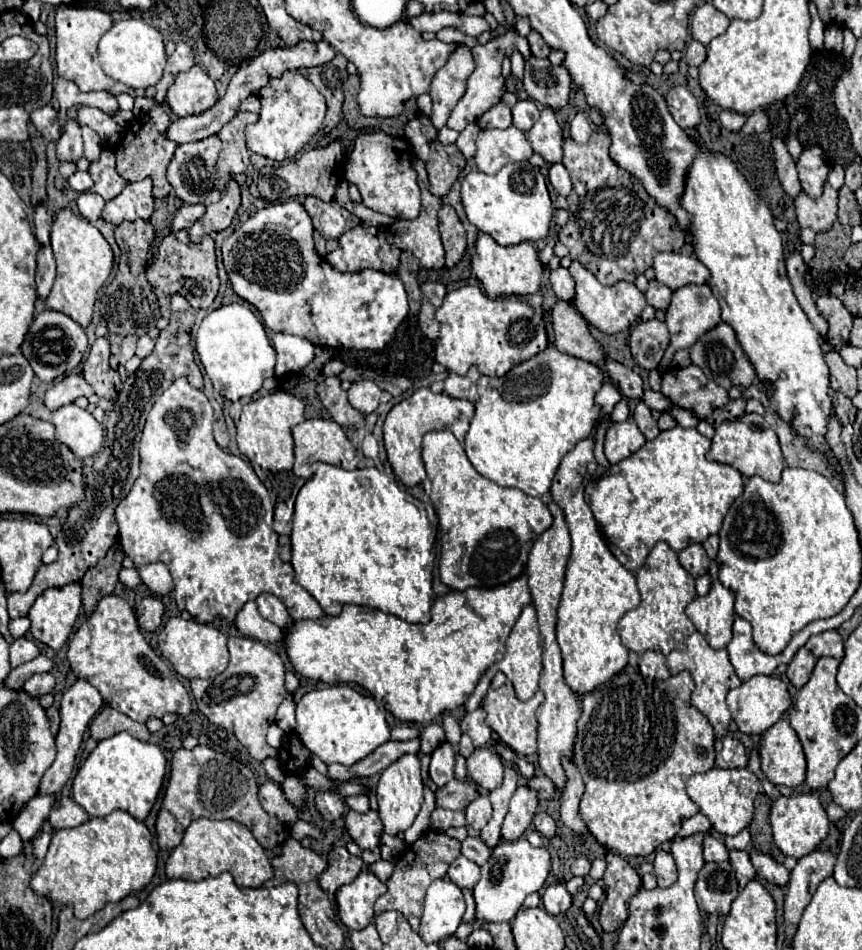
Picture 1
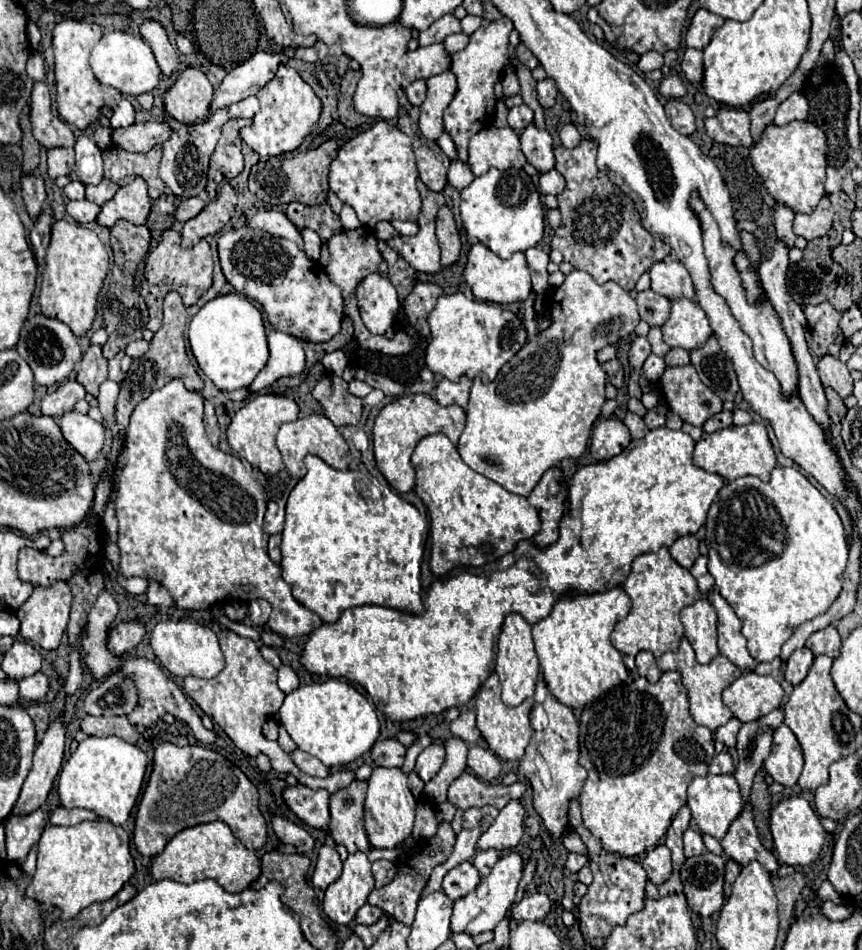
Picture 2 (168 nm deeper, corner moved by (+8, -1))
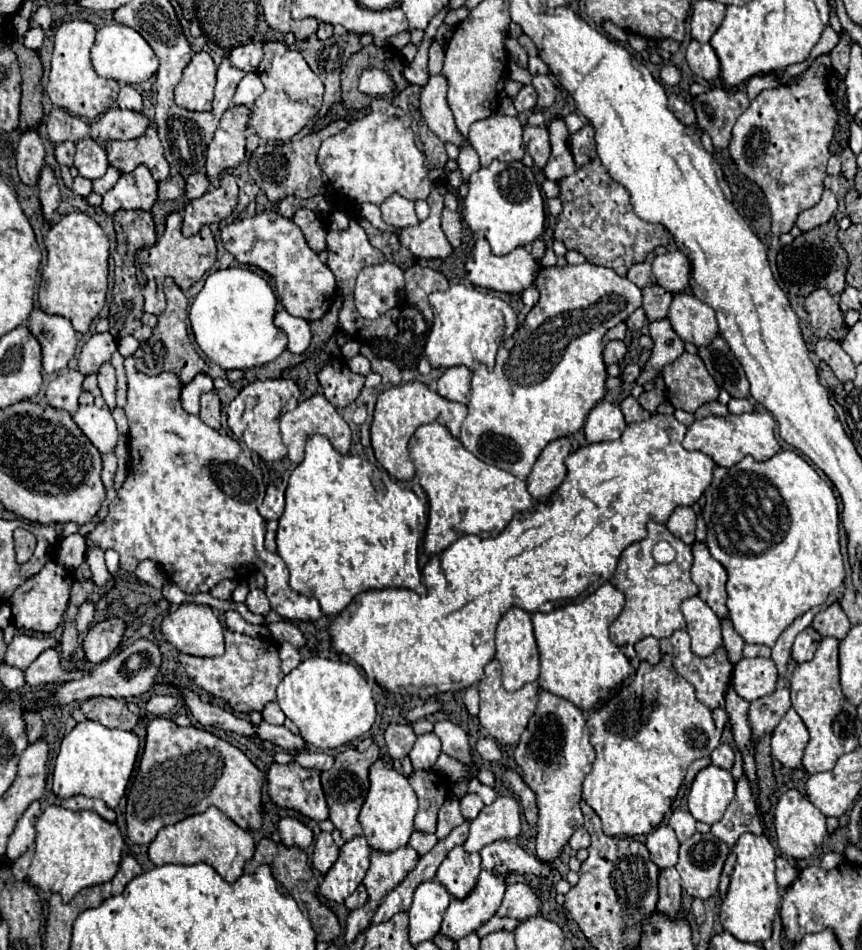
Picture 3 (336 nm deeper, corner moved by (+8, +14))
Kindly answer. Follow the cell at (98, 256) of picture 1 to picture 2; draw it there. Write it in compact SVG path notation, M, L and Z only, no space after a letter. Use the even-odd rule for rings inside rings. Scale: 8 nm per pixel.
M56 221L52 225L52 239L46 253L46 269L42 275L40 309L46 317L66 323L76 337L84 335L96 315L96 297L108 273L108 253L98 235L72 221Z

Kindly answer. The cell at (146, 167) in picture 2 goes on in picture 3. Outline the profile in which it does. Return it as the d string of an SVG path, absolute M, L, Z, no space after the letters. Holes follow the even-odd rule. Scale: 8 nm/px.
M148 128L140 138L120 142L110 140L106 144L110 164L120 172L132 172L138 164L146 164L154 176L154 180L166 180L170 166L164 158L164 148L158 140L156 128Z

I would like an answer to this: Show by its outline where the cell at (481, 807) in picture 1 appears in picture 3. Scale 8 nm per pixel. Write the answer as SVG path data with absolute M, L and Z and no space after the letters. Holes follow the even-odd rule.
M466 794L462 800L460 800L460 810L462 810L462 816L466 820L474 820L480 810L482 810L482 800L476 796L476 794Z

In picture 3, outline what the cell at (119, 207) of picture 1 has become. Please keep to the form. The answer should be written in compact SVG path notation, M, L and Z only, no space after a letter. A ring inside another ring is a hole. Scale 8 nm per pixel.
M140 164L134 172L122 174L118 184L104 194L102 210L114 214L118 210L150 210L158 198L158 184L150 170Z

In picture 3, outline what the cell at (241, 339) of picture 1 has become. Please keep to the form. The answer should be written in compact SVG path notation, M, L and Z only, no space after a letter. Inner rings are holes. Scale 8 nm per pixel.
M248 268L212 272L190 306L190 324L200 350L224 370L256 368L278 358L288 344L286 334L274 326L276 294L272 286Z

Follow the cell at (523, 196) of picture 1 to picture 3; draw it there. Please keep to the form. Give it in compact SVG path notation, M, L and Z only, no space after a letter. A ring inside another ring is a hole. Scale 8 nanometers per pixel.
M498 162L480 168L470 176L470 190L464 198L462 218L472 232L482 234L496 256L504 256L518 246L528 246L544 232L544 200L530 168L522 162Z

